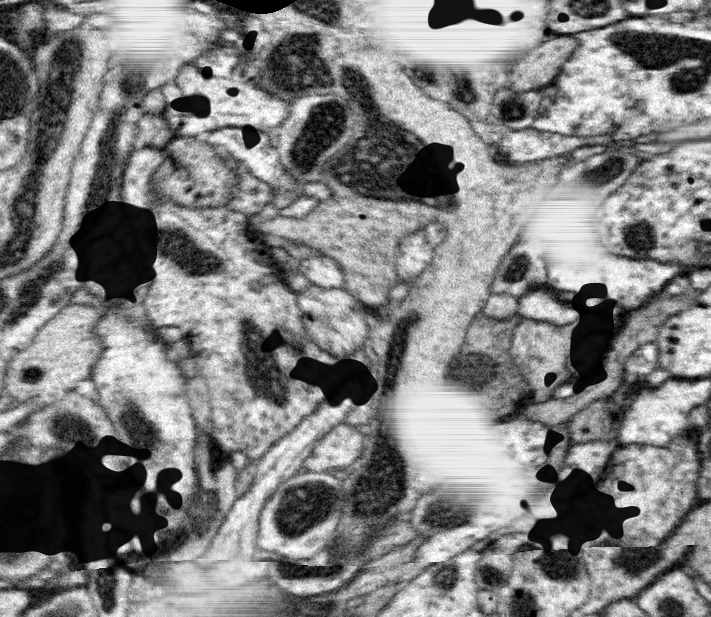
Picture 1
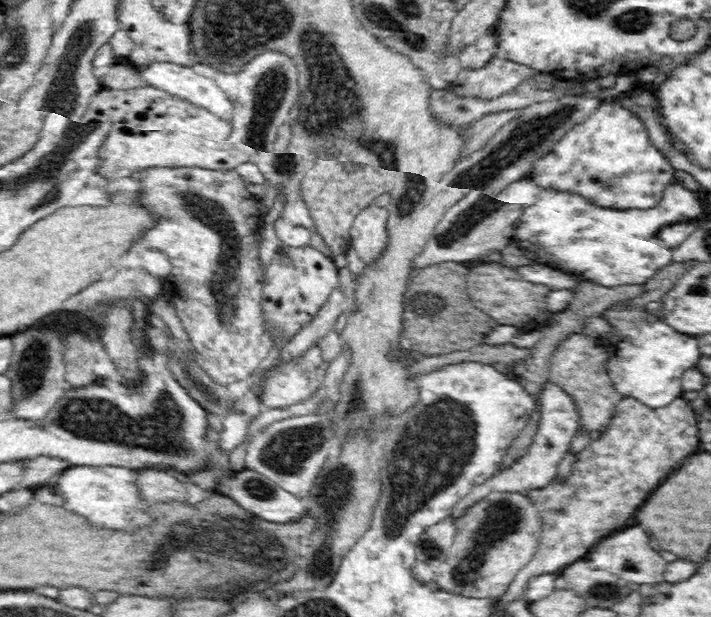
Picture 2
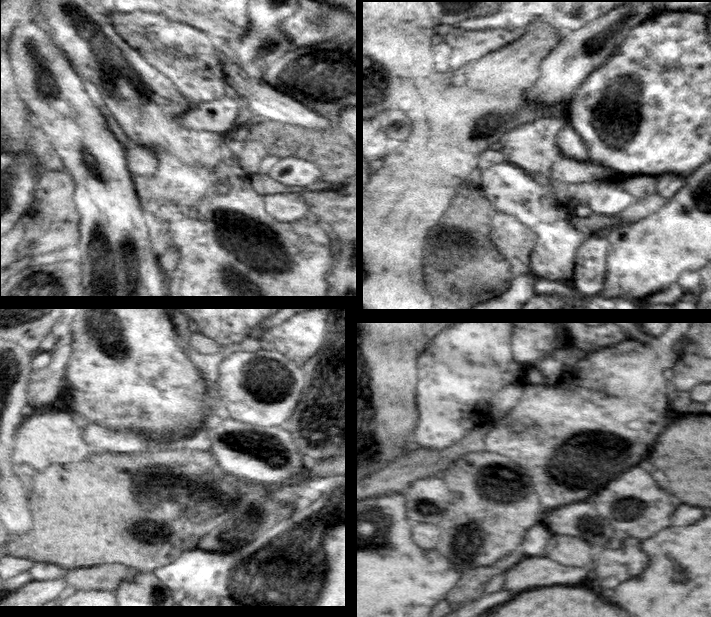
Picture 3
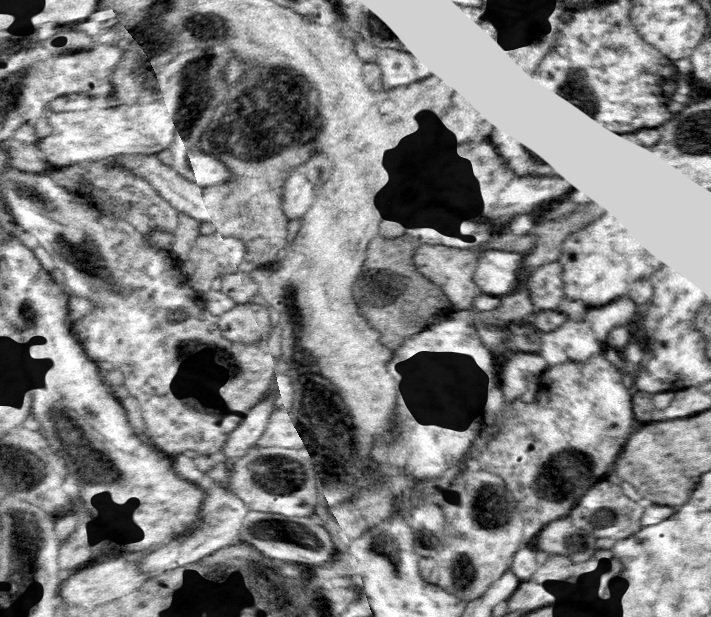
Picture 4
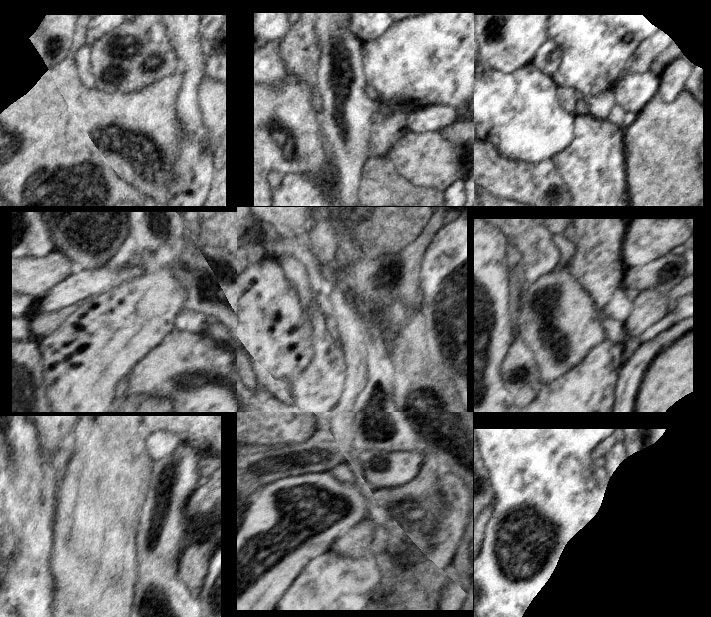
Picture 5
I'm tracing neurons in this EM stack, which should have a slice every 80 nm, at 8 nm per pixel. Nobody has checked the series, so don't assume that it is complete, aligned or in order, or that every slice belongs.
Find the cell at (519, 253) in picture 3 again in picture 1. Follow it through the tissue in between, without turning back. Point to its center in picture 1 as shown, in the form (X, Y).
(543, 353)

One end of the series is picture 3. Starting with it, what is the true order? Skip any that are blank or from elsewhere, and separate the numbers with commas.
3, 4, 1, 2, 5

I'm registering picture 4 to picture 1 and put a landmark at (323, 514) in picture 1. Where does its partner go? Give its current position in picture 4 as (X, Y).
(304, 480)

